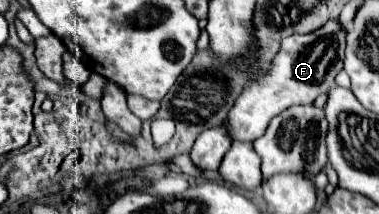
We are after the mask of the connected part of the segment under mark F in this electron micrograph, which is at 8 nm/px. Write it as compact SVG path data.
M337 21L325 23L319 31L307 35L291 35L281 41L281 49L271 63L271 71L259 83L247 83L231 111L227 113L227 133L233 141L253 143L263 135L269 121L293 105L311 105L319 95L335 87L335 75L343 67L345 31Z

